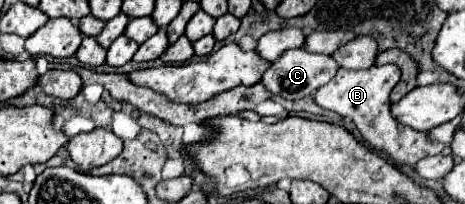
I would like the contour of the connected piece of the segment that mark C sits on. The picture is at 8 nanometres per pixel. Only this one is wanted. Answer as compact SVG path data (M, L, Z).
M292 48L290 52L284 52L282 58L278 58L272 68L262 76L262 82L266 88L286 100L300 100L304 96L314 96L320 86L330 82L338 72L338 62L332 56L326 54L312 54L306 48Z

